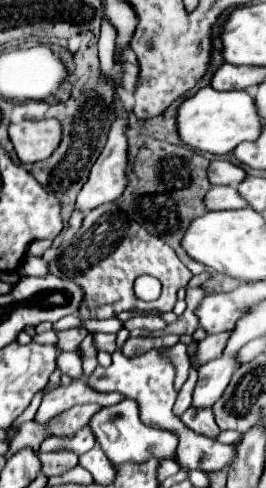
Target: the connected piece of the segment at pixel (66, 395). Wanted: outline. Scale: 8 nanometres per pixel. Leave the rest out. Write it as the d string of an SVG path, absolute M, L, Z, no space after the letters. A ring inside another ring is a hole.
M73 381L71 385L67 387L59 387L55 391L51 391L45 399L43 399L43 405L47 407L49 413L53 415L37 415L35 413L35 423L49 423L57 413L63 413L75 405L83 405L83 403L97 403L101 407L109 407L109 405L115 405L117 401L123 401L125 397L121 393L95 393L91 391L83 381Z

